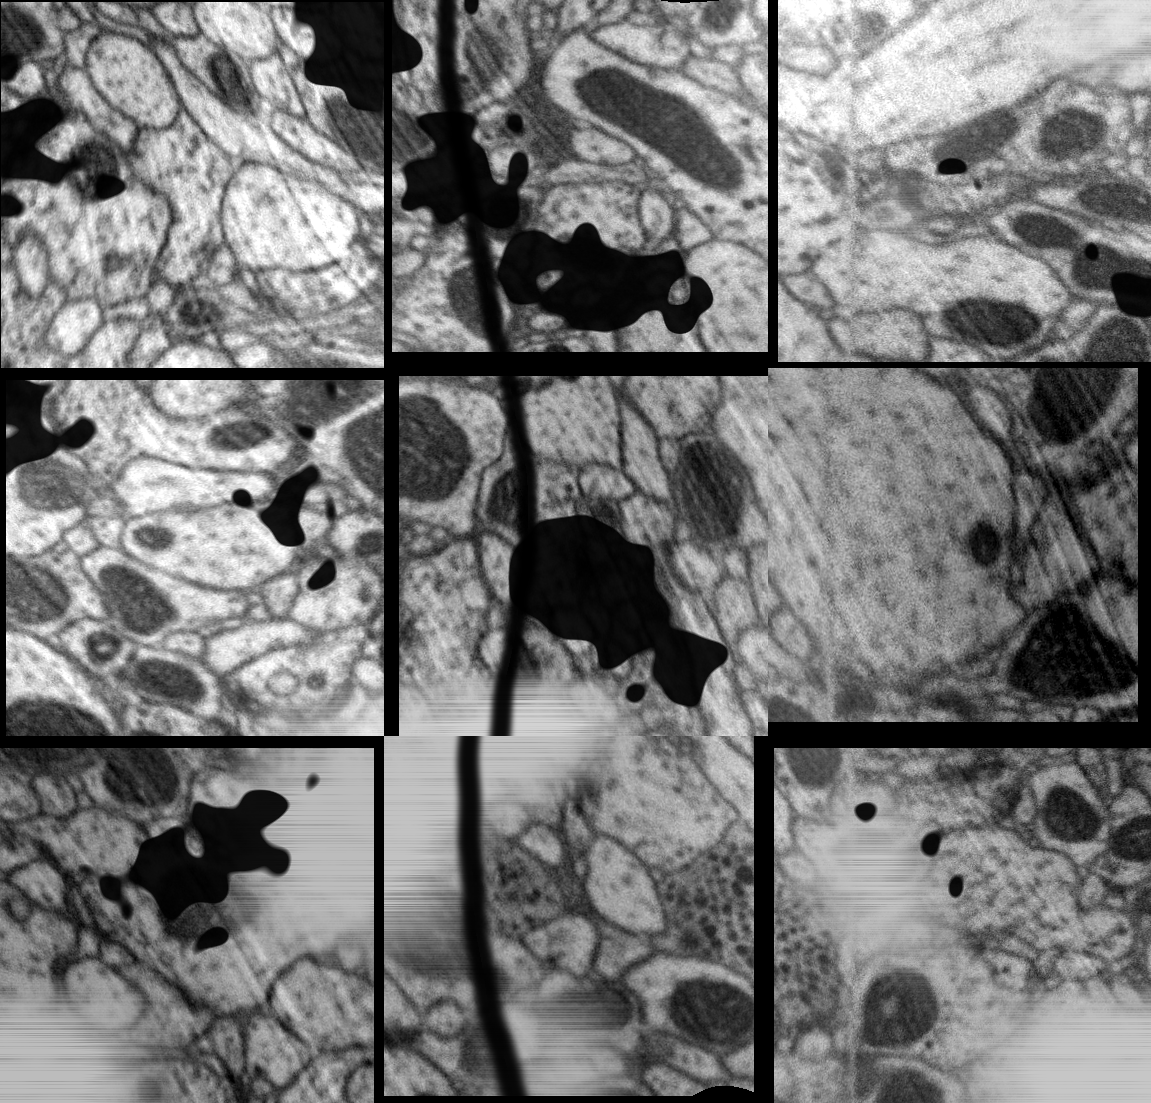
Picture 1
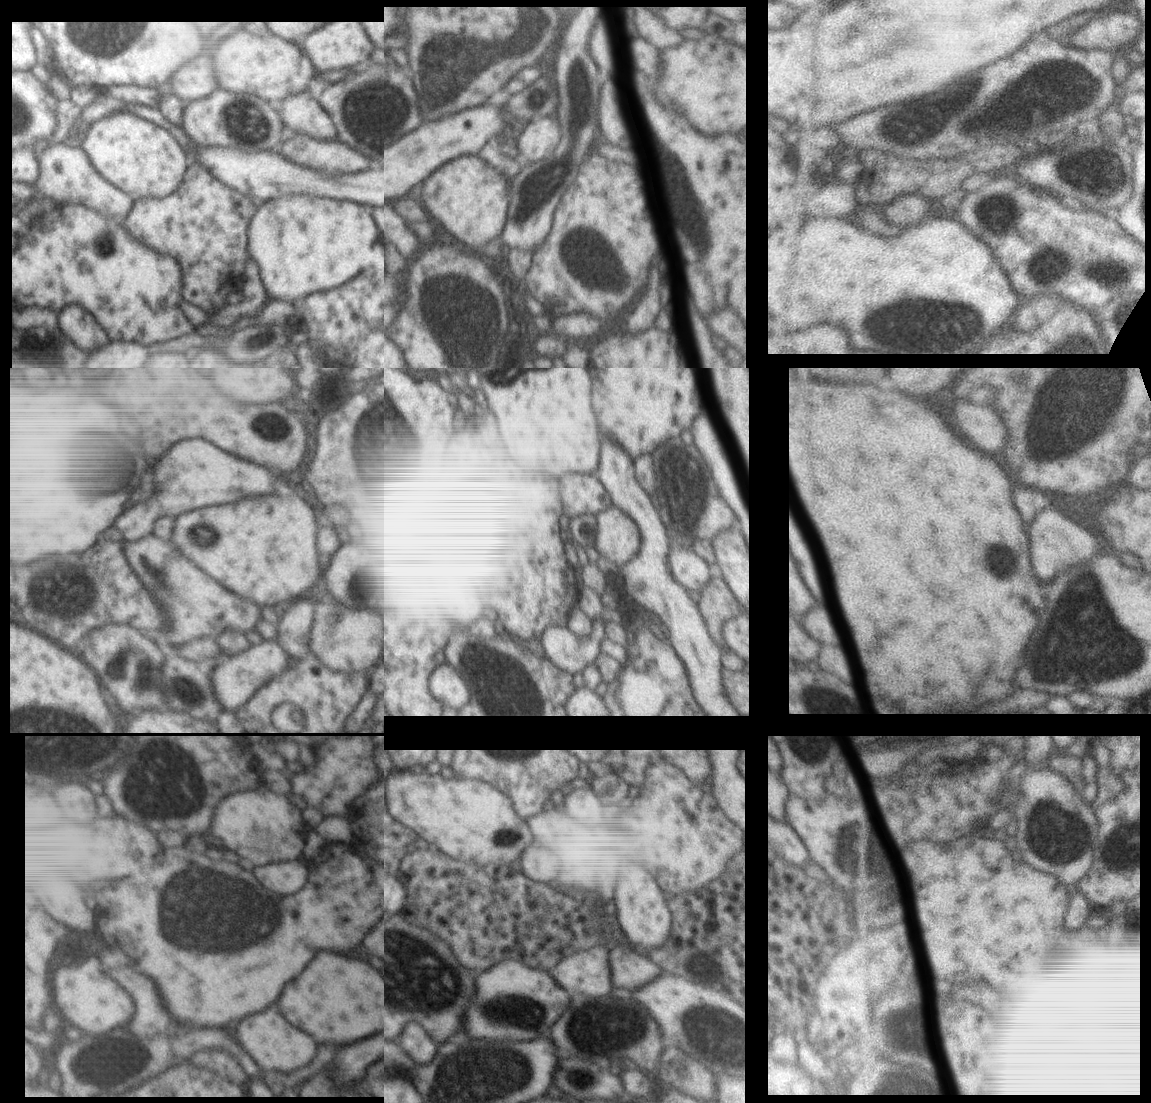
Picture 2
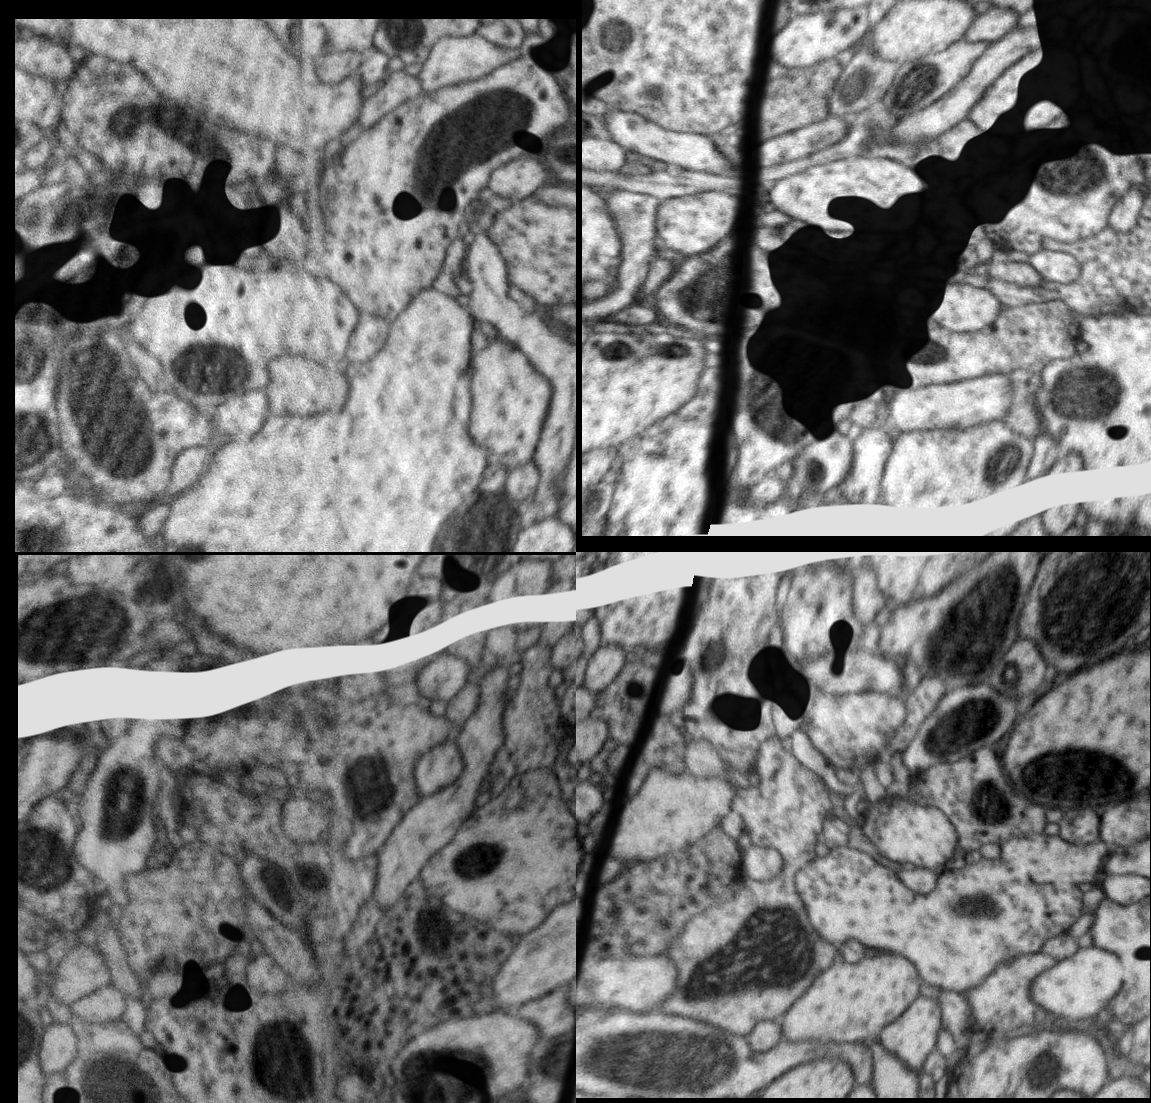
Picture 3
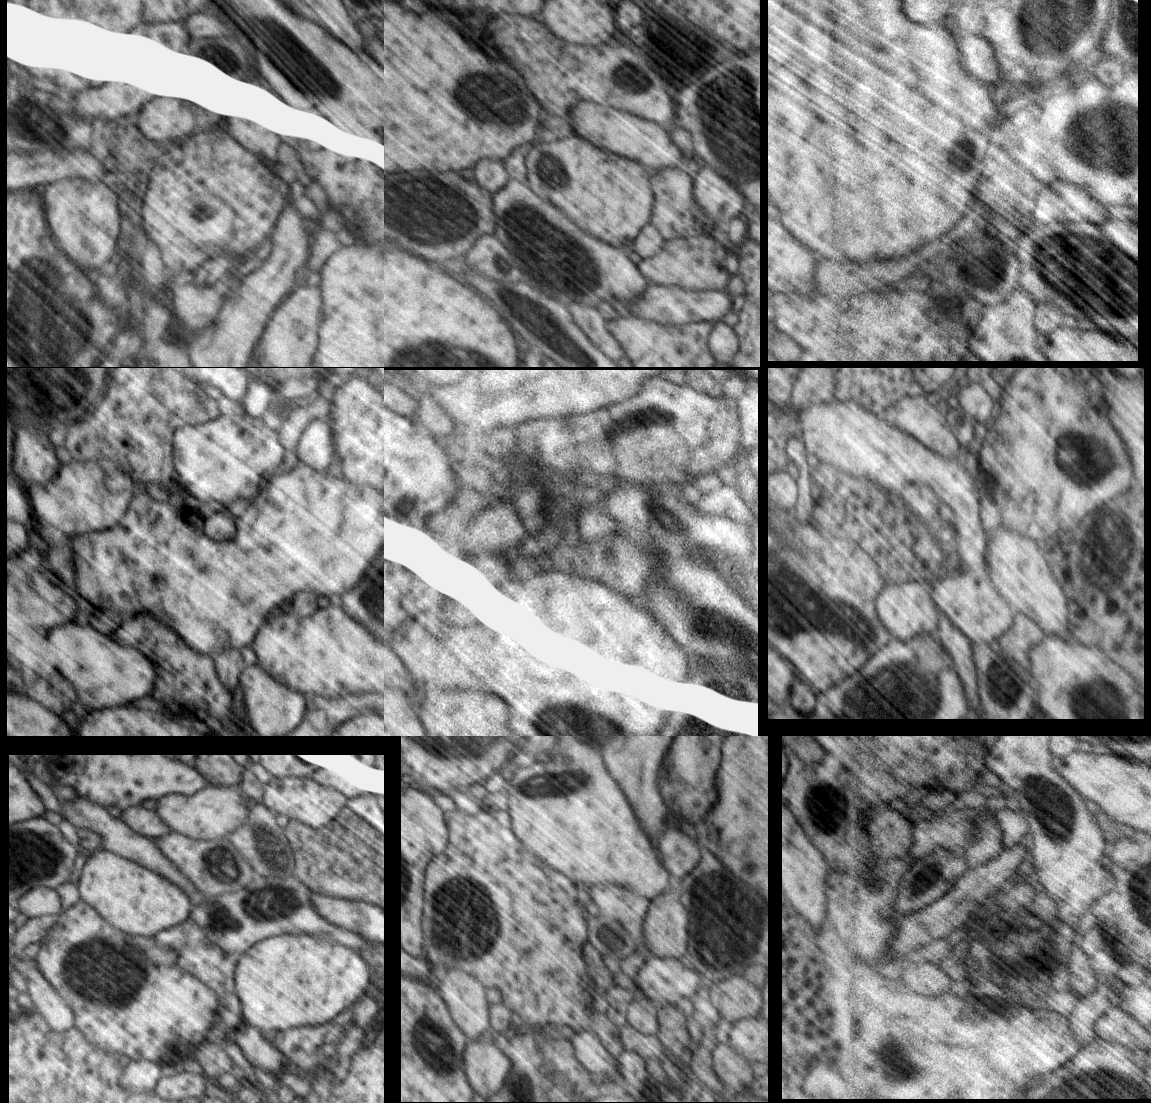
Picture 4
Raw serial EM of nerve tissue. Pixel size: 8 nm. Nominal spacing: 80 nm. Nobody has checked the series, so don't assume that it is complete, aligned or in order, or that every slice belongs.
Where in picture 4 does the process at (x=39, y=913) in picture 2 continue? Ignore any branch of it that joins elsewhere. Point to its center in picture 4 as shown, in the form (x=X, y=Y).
(x=39, y=592)

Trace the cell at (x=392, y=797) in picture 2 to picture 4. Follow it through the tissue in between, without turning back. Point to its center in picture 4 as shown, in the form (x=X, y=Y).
(x=846, y=434)

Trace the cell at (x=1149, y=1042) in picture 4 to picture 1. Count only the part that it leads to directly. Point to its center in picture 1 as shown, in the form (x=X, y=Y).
(x=1073, y=965)

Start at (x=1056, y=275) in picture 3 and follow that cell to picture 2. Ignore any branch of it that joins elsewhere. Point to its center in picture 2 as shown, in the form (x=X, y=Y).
(x=116, y=365)

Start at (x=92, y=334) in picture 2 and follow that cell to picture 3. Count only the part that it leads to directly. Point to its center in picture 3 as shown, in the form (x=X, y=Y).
(x=1124, y=216)

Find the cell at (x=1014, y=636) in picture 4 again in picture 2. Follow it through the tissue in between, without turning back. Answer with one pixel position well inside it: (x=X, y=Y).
(x=631, y=969)

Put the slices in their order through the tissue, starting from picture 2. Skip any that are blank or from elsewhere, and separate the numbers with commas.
2, 1, 3, 4

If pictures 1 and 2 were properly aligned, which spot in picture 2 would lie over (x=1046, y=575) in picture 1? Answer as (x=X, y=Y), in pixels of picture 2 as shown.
(x=1058, y=568)

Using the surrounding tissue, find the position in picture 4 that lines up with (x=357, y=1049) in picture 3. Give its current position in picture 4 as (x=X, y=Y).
(x=814, y=1045)

